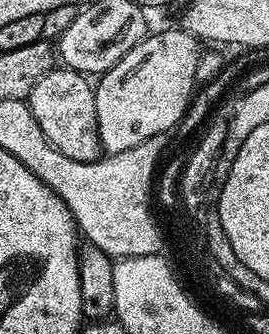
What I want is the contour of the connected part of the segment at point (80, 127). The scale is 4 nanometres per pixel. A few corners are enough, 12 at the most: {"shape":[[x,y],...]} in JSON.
{"shape":[[51,69],[25,101],[69,160],[104,153],[88,75]]}

